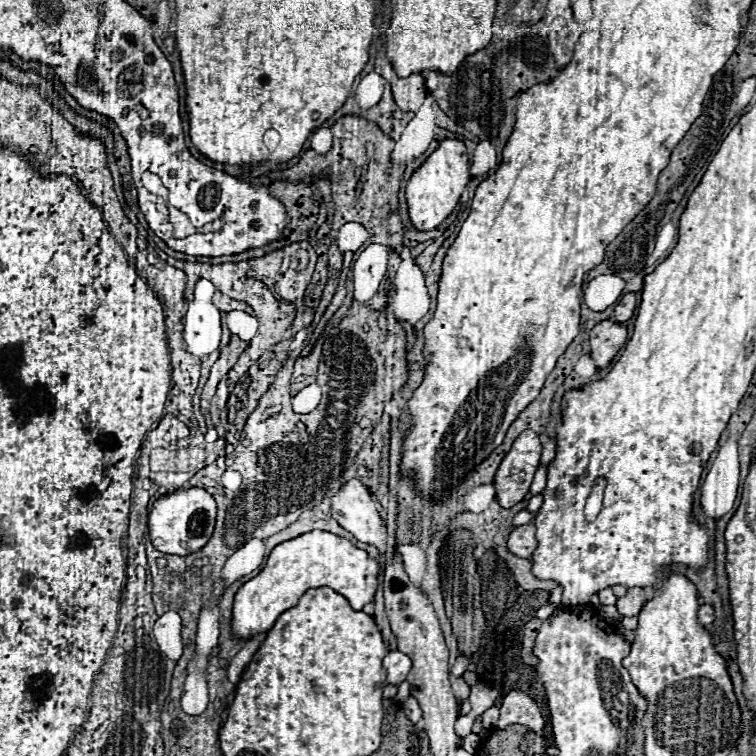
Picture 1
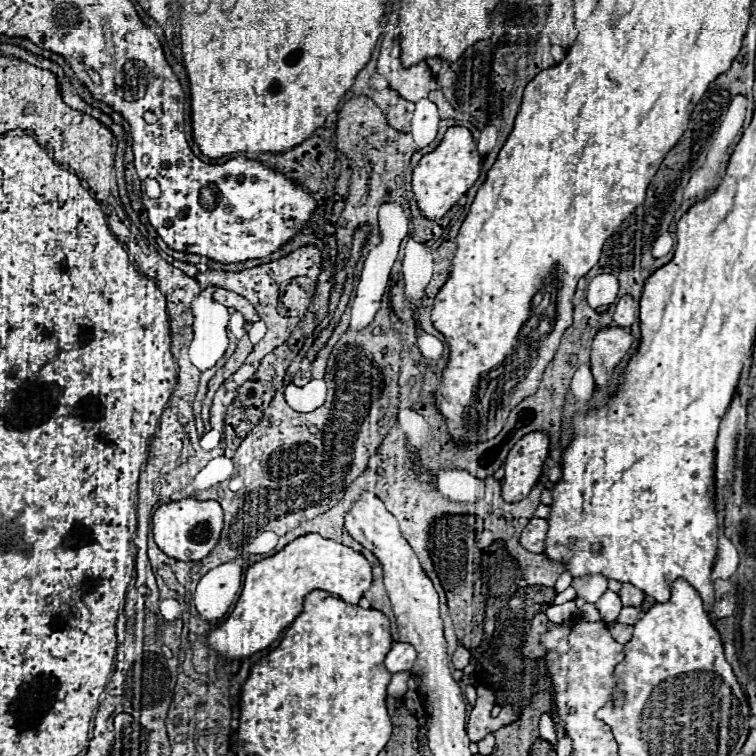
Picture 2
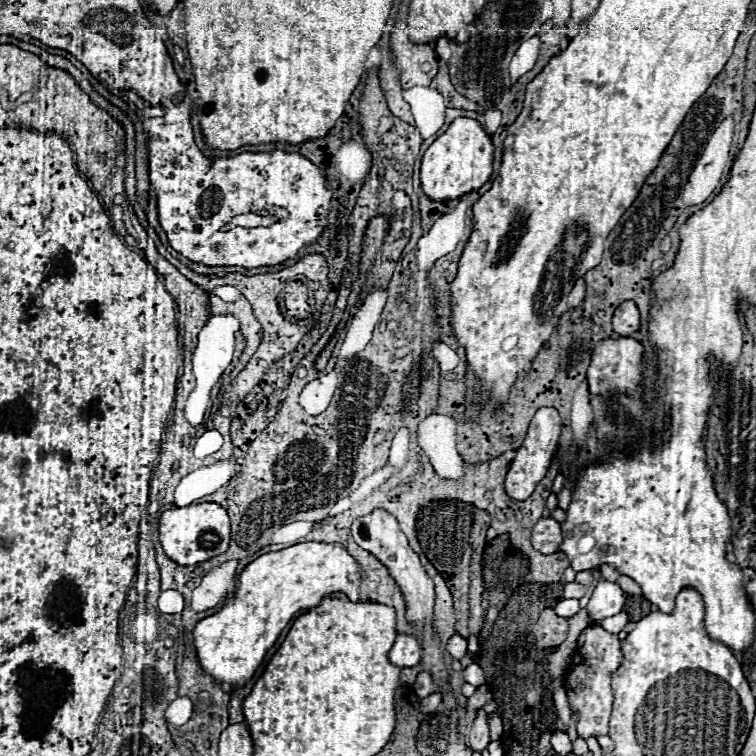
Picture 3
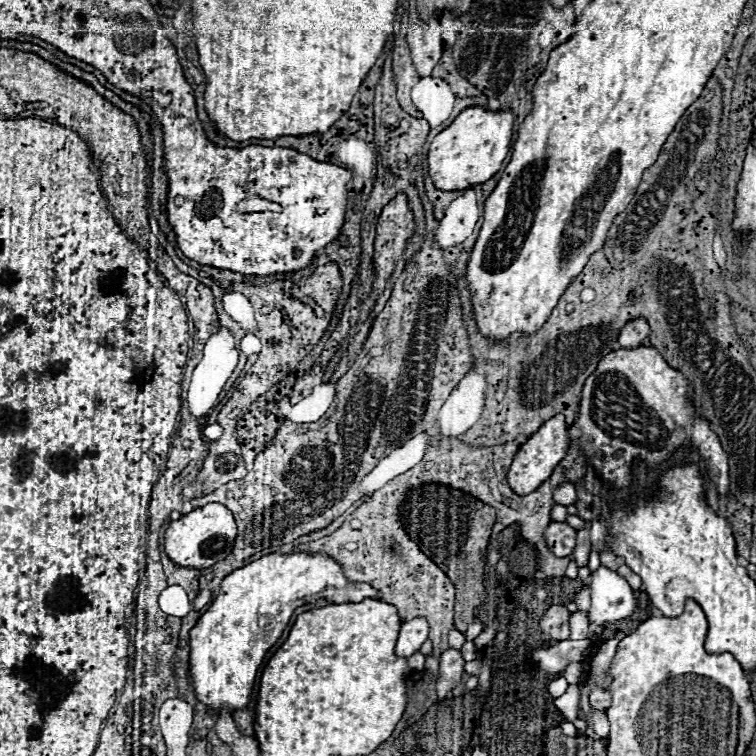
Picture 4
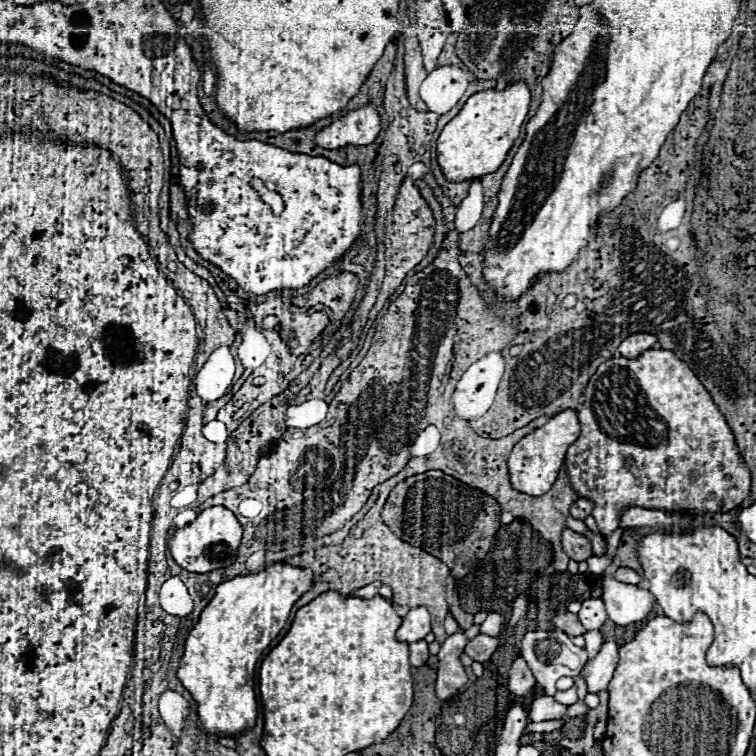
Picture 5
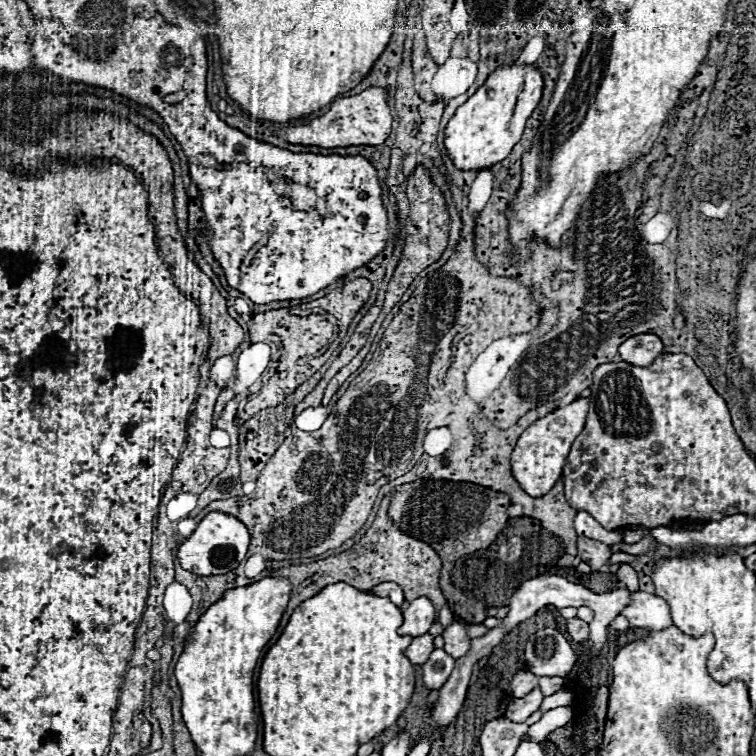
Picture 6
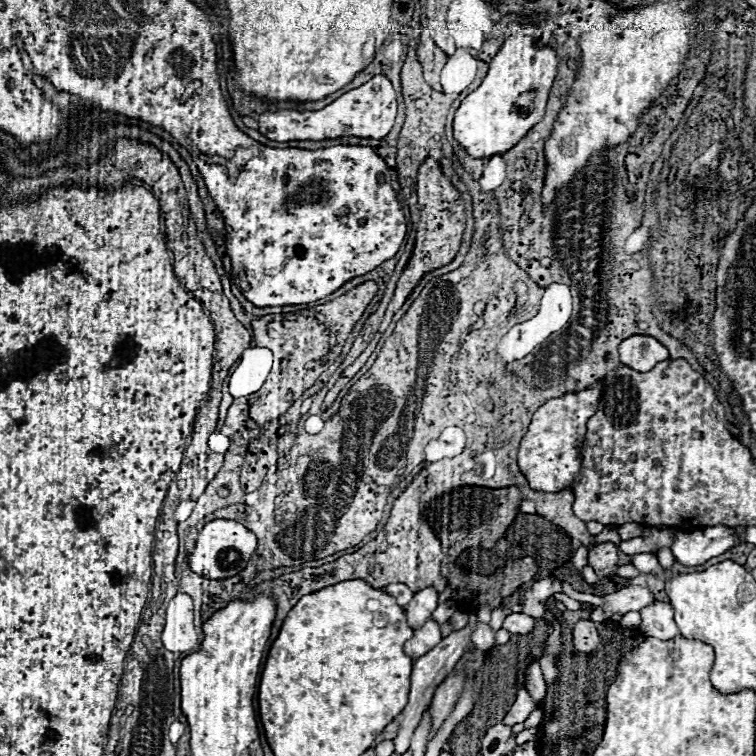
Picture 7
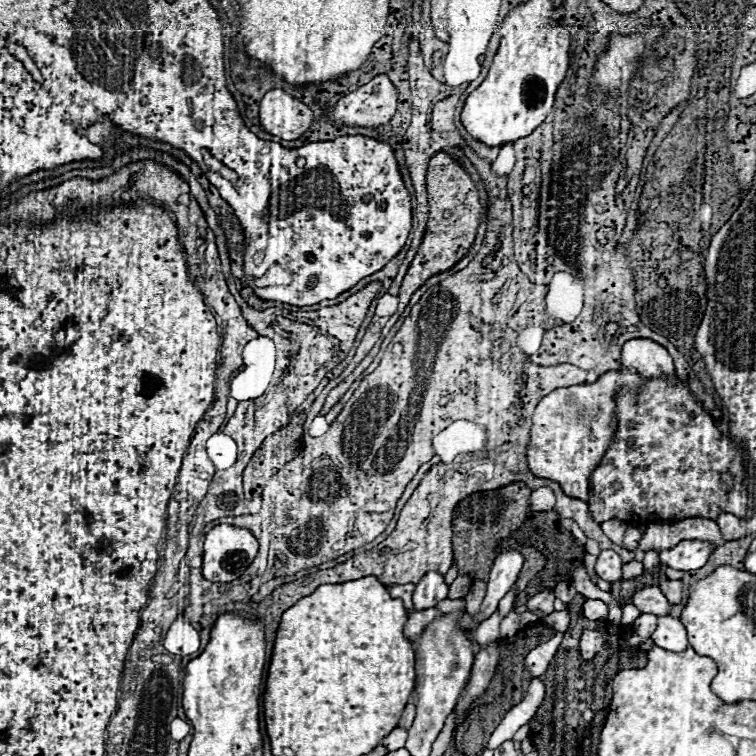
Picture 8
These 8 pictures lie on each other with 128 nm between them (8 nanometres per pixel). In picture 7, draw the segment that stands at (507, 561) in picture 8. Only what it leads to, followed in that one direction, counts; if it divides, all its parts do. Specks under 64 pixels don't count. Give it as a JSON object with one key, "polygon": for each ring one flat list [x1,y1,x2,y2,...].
{"polygon":[[480,606,476,612,470,612,470,620,468,620,468,626,462,628,462,630,456,630,452,632,448,638,444,638,436,648,432,648,428,654,420,656,416,662,414,662,414,668,412,668,412,686,410,686,410,698,408,698,408,704,406,708,402,710,402,726,398,730,398,736,394,738,394,752,398,754,404,754,410,746,410,736,412,736,412,730,416,728,416,724,420,722,422,718,422,712,424,708,432,702,432,696,434,696,434,690,438,684,442,684,442,680,446,678,446,674,454,668,454,664,464,656,468,644,470,644,470,636,476,628,476,624,480,622,490,622,490,606]]}

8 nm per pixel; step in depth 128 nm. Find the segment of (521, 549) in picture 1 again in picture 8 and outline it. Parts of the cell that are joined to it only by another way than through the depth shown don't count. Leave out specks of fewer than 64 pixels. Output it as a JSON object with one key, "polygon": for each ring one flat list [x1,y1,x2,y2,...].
{"polygon":[[602,550,596,562,596,574,602,580,616,582,622,580,622,560,614,550]]}

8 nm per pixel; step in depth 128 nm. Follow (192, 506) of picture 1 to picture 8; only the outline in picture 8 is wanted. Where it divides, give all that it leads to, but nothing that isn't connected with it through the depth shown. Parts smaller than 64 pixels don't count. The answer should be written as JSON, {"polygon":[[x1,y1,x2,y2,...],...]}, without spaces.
{"polygon":[[214,526,204,540,202,574,210,582,232,582,246,572,256,554,258,540,246,528]]}

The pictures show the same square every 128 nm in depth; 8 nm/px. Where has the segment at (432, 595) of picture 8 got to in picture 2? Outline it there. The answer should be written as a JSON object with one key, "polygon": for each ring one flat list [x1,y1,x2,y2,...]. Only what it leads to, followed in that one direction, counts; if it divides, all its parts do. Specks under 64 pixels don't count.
{"polygon":[[396,642,392,646,392,650,388,652,384,664,386,668,394,674,394,672,406,672,412,668,416,660,416,650,412,644,406,644,406,642]]}

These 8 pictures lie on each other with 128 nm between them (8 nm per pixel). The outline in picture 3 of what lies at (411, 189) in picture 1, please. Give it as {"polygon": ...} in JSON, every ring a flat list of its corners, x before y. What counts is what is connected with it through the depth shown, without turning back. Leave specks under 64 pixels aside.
{"polygon":[[456,118,450,124,450,128,444,134,440,134,424,152,420,168,422,190,432,200,460,198,490,180,490,174,494,170,492,162,494,142,492,136,484,130,484,126,474,118]]}

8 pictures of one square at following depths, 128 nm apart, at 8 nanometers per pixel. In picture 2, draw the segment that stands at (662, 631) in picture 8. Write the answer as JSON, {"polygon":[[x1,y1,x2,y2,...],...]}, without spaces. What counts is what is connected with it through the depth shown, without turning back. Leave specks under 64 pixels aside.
{"polygon":[[606,590,606,592,598,598,596,608,600,610,600,614,602,614,602,618,604,618,606,622,614,622,616,616,620,614,620,608,622,608,620,596,618,596,616,592,612,592,612,590]]}

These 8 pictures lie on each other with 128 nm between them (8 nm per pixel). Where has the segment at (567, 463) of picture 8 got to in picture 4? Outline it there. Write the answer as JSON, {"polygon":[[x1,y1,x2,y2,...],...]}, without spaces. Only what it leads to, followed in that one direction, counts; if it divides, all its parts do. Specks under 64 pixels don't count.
{"polygon":[[558,414,554,416,552,420,544,422,530,438,526,444,520,446,520,450,516,452,514,460,512,460,512,466,508,470,508,484,510,488,518,494,518,496,528,496,532,494,534,490,540,488,542,482,546,482,554,468,562,462,562,458,566,456,568,452,568,446,570,446,570,438,568,438,568,426,564,422,564,416]]}

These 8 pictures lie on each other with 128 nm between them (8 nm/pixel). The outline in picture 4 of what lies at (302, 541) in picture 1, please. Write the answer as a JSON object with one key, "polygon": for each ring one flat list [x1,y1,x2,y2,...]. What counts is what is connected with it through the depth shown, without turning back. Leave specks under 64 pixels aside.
{"polygon":[[266,554,260,560,254,560,244,568,228,574,222,580,220,590,208,610,190,630,190,680,198,700,216,712,234,714,236,710,244,710,250,702,256,672,264,662,266,652,278,642,280,634,288,626,292,612,298,606,316,602,320,598,336,604,362,602,364,598,378,598,378,592,372,590,372,586,368,584,350,584,340,564,336,564,326,554]]}

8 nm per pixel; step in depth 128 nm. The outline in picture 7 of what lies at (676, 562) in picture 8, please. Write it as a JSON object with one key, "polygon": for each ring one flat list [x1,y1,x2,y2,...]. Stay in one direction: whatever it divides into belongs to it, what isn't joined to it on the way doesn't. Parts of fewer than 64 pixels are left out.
{"polygon":[[706,526,694,532,680,532,670,546,672,556,682,566,702,566,706,560,724,554,726,550,742,544,734,532,742,528,728,528,728,526]]}

